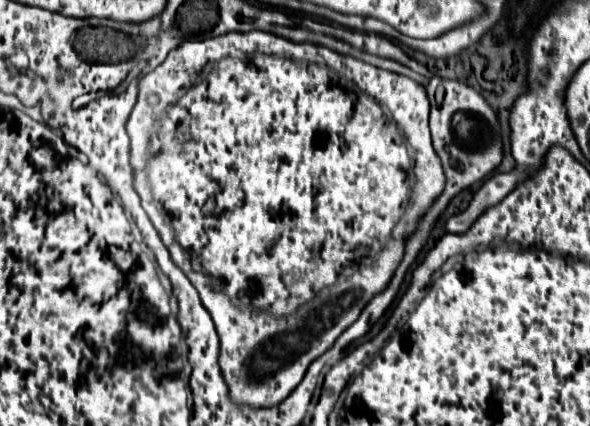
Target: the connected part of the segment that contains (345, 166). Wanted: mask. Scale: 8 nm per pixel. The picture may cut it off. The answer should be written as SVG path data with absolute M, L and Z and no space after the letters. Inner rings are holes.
M259 30L247 34L231 32L203 40L184 40L167 55L161 66L157 66L153 72L145 74L139 80L137 104L125 124L127 134L131 138L131 168L135 178L133 188L139 194L141 206L151 218L163 244L171 250L171 254L185 256L183 270L187 272L191 284L199 290L203 306L215 322L219 334L219 368L229 388L229 398L237 406L273 408L281 404L301 384L309 364L321 354L325 354L335 344L335 340L359 318L361 310L369 304L369 300L383 292L389 284L389 278L399 266L399 258L391 256L391 248L403 250L405 236L417 228L417 220L445 190L443 166L437 152L433 152L429 129L430 106L425 88L407 76L375 68L363 60L357 60L347 54L337 54L335 50L329 50L325 46L297 44ZM217 40L223 40L223 46L217 46Z

